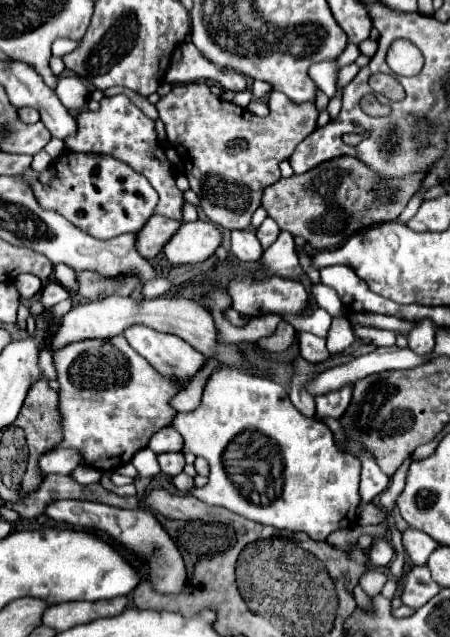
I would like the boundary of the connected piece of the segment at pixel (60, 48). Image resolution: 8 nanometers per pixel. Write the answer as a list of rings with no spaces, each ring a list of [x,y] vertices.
[[[57,38],[53,42],[53,56],[65,56],[69,52],[73,52],[77,48],[77,40],[69,40],[69,38]]]

